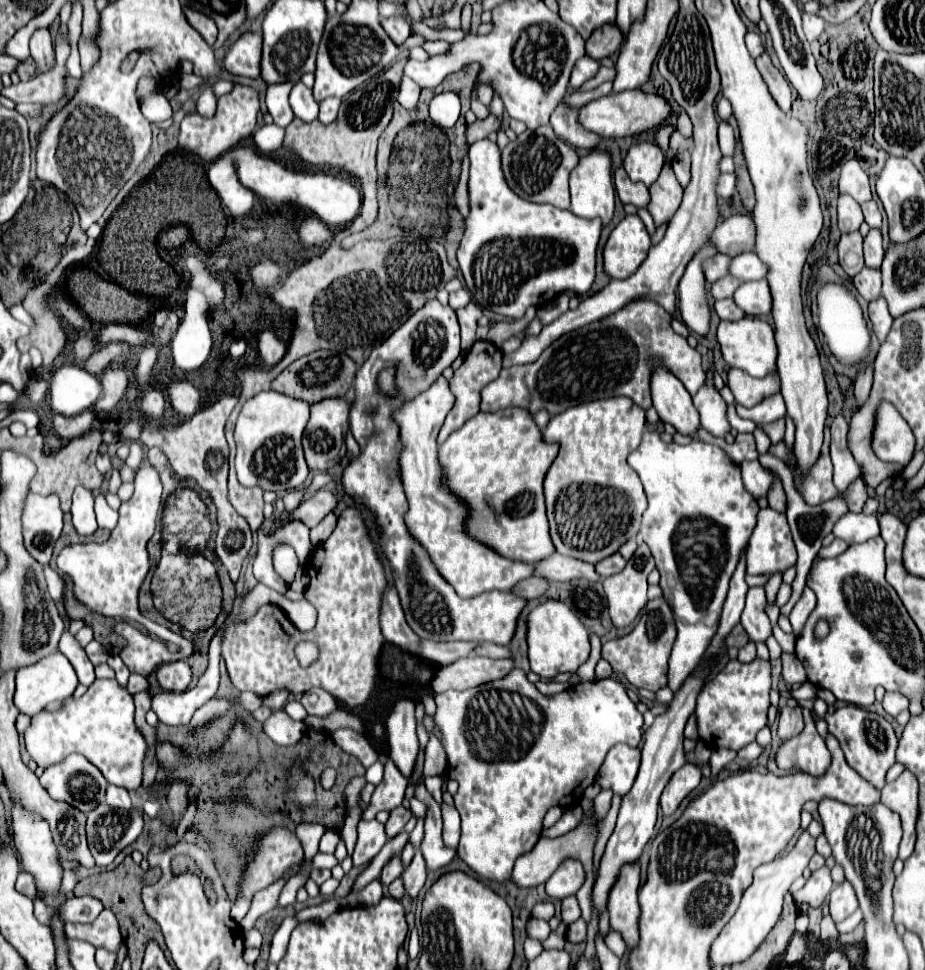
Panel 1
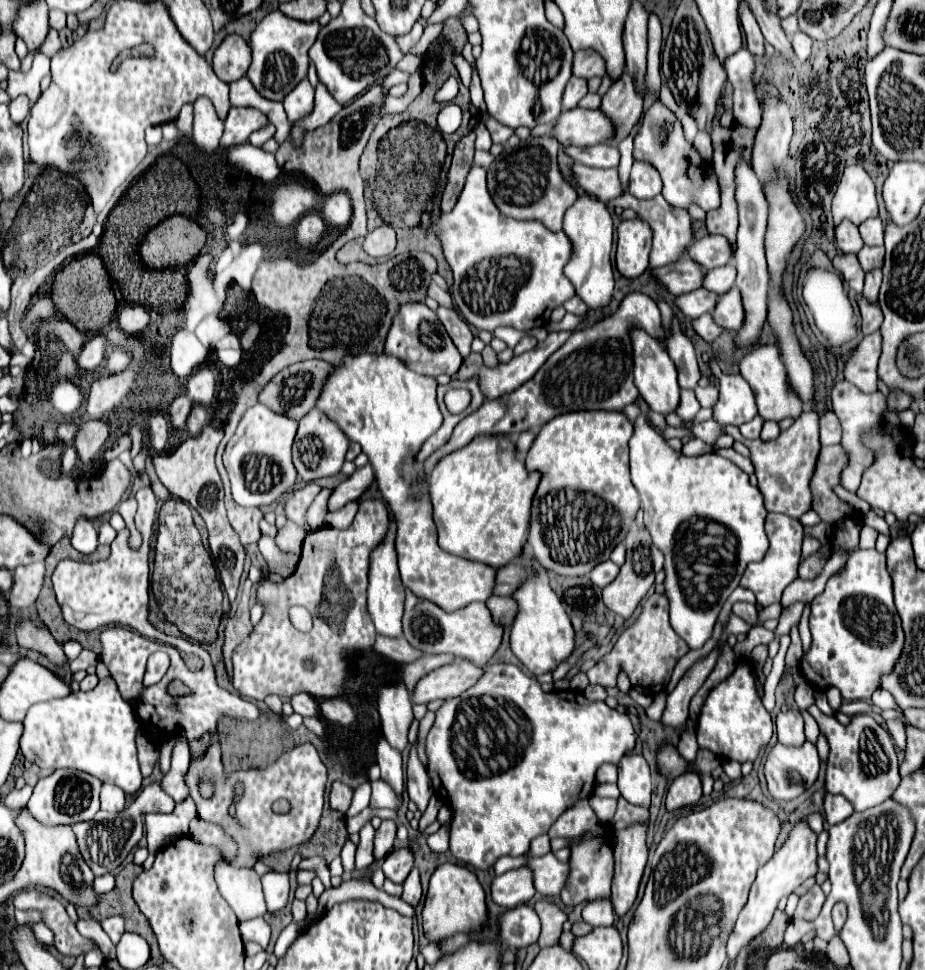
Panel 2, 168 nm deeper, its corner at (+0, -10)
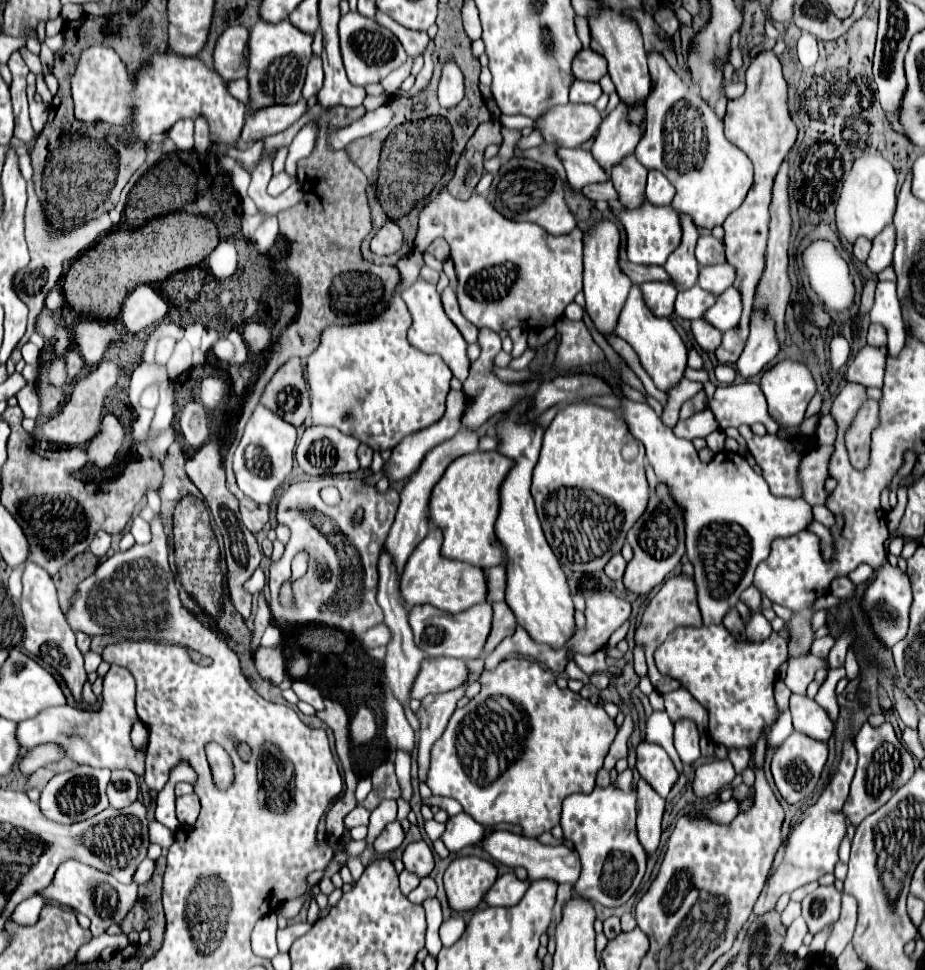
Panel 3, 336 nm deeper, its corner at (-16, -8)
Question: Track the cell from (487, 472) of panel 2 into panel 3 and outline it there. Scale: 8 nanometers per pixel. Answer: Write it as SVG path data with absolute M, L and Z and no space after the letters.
M470 452L456 458L432 490L430 522L444 534L442 556L462 560L480 568L504 564L506 550L498 546L494 524L500 512L500 486L512 470L514 460L500 452Z

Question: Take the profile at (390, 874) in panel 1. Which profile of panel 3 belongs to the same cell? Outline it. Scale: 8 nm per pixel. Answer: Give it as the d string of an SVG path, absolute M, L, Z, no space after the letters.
M424 840L408 844L406 850L404 850L404 856L402 856L402 862L404 862L406 870L416 874L418 878L428 876L432 872L432 868L434 868L432 850L430 850L430 846Z

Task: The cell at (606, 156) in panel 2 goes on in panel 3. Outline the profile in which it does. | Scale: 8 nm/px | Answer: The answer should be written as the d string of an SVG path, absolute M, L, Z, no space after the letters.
M632 154L612 166L612 184L620 194L620 202L630 210L640 204L640 198L644 198L646 172L648 170Z

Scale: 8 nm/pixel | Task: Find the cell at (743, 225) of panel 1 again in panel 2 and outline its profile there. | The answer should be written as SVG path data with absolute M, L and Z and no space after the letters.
M704 236L692 242L688 254L696 264L708 270L716 266L724 266L732 260L732 248L724 236Z

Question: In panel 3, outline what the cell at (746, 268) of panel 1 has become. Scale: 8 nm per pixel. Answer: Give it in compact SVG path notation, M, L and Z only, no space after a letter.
M714 264L700 268L698 286L704 290L710 290L714 294L722 294L726 288L730 288L736 280L736 268L730 264Z

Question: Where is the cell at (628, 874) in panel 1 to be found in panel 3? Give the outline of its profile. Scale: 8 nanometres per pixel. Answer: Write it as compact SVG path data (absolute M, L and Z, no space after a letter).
M638 782L638 840L644 846L646 854L654 854L660 844L660 834L663 830L662 818L664 814L664 800L644 782Z

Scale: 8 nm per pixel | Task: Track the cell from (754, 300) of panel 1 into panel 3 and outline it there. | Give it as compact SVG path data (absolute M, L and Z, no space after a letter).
M732 286L718 296L716 304L708 310L708 314L704 314L704 320L712 322L712 326L726 332L740 324L740 316L742 316L742 294Z

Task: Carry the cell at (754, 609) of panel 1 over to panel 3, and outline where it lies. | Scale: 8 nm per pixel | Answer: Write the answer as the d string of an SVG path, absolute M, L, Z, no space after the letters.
M750 586L748 590L744 590L744 594L742 594L742 598L740 598L752 612L760 612L762 610L762 602L760 602L760 592L754 588L754 586Z

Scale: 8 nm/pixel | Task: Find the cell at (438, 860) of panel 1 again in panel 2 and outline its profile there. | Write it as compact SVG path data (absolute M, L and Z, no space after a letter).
M412 744L412 748L410 748L410 758L408 758L408 764L406 764L406 790L408 790L410 800L416 802L418 810L424 812L430 796L434 794L434 788L428 780L424 764L418 758L416 744Z

